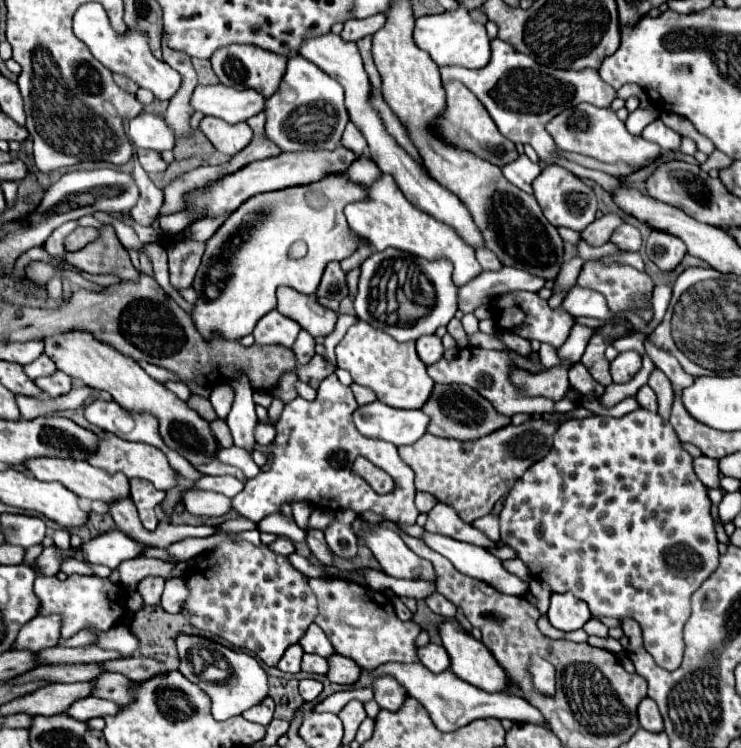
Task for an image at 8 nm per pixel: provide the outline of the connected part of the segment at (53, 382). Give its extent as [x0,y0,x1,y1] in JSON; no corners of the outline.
[34,371,72,397]

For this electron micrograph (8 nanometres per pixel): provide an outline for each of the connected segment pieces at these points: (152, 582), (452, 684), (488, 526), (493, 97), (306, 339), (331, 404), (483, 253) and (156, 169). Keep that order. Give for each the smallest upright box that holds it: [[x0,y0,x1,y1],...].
[[136,577,164,607],[372,663,544,731],[472,513,500,541],[440,41,620,190],[292,331,314,365],[232,373,418,525],[476,247,502,271],[138,149,168,173]]

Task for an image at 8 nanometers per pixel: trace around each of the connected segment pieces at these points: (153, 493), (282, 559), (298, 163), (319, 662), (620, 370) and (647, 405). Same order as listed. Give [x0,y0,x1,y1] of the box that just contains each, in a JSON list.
[[130,479,162,531],[180,539,318,667],[188,147,360,215],[302,655,328,675],[610,351,642,383],[636,385,658,411]]

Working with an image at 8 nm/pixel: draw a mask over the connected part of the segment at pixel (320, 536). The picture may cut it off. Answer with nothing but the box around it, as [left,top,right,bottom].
[306,529,332,567]

